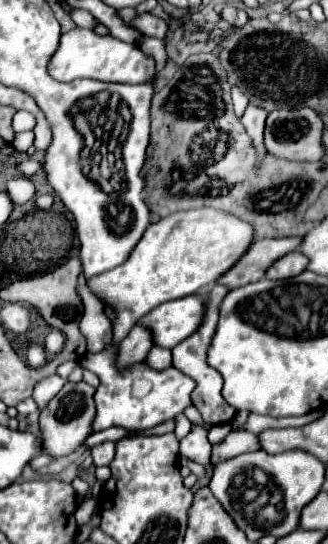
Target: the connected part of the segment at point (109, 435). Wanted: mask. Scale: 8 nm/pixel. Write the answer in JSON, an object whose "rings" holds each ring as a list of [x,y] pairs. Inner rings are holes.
{"rings":[[[112,427],[112,429],[106,429],[106,431],[98,431],[98,433],[92,433],[82,445],[86,445],[88,449],[92,449],[94,445],[98,443],[104,443],[104,441],[118,441],[122,437],[126,437],[128,431],[126,429],[120,429],[120,427]]]}

